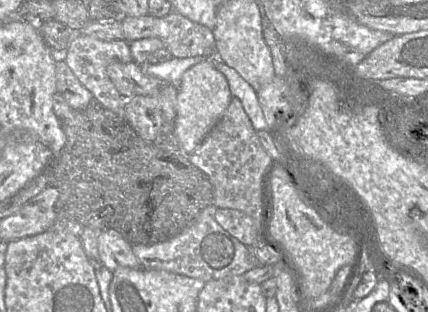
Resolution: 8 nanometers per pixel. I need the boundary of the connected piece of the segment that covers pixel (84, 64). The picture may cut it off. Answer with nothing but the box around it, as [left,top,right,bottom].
[63,32,133,112]

